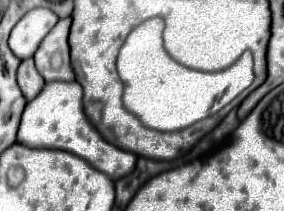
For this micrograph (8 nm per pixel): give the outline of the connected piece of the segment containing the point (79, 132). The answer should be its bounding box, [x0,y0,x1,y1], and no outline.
[18,82,136,180]

